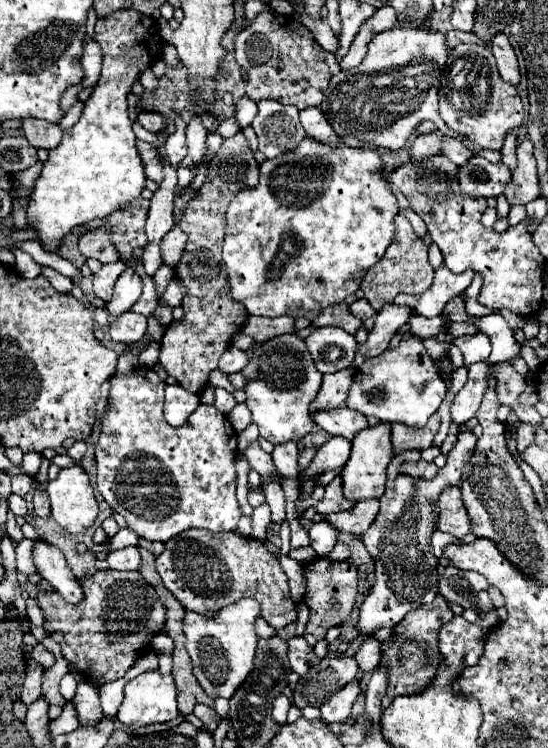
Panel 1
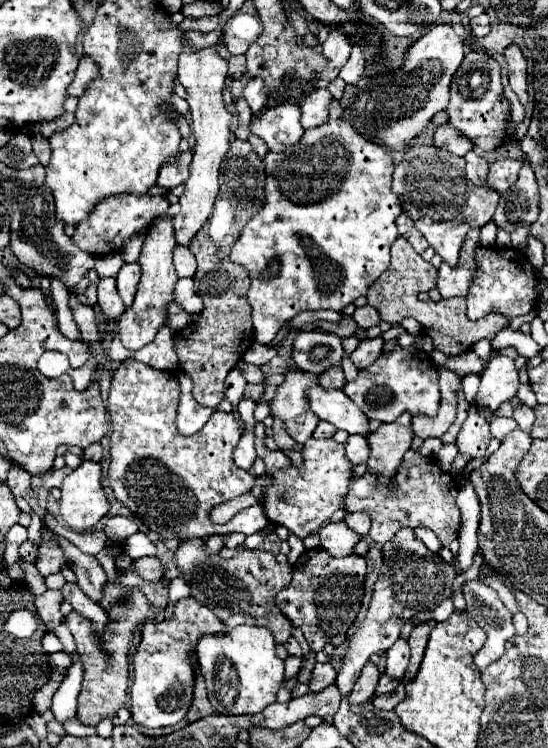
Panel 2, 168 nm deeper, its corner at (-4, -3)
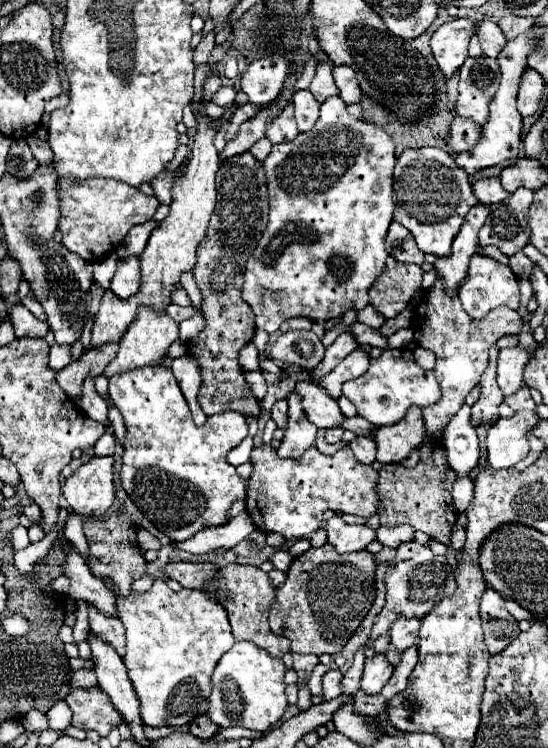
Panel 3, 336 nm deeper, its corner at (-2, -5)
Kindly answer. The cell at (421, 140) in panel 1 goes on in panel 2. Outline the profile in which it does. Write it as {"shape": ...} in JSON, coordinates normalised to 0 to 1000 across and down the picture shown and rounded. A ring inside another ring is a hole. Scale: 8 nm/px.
{"shape":[[[821,166],[799,168],[792,182],[788,182],[788,195],[818,201],[832,209],[847,209],[854,201],[861,201],[861,190],[832,171],[825,171]]]}

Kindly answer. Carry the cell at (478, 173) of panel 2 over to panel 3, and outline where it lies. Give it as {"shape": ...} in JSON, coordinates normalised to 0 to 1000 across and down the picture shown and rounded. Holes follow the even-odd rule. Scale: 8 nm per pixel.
{"shape":[[[883,238],[883,241],[872,241],[861,251],[865,251],[869,265],[880,273],[909,273],[909,270],[920,270],[931,262],[931,257],[923,257],[916,251],[912,238]]]}

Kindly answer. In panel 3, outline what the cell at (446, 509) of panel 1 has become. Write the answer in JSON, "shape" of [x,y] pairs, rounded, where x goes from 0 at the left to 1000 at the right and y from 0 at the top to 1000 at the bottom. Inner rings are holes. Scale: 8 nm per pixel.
{"shape":[[[799,588],[774,591],[766,596],[766,618],[755,626],[704,620],[693,628],[693,642],[690,642],[690,658],[697,668],[690,679],[693,701],[704,703],[745,701],[818,730],[825,714],[821,709],[832,701],[832,684],[825,671],[828,642],[832,642],[832,631],[818,620],[810,594],[803,594]]]}

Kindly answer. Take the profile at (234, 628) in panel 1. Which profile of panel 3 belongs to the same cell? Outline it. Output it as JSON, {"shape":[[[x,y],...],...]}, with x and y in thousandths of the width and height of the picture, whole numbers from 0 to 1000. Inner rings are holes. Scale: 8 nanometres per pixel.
{"shape":[[[431,858],[431,864],[405,877],[398,885],[387,914],[391,922],[383,928],[383,952],[380,957],[401,973],[442,971],[467,979],[485,979],[504,971],[526,947],[526,936],[518,928],[518,898],[522,890],[507,880],[493,880],[485,869],[474,869],[460,858]]]}

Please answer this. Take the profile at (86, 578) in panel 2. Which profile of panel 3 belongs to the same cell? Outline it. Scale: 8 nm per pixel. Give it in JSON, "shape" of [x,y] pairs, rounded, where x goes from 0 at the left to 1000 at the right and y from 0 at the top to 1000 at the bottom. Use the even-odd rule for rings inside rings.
{"shape":[[[164,816],[164,842],[172,850],[179,850],[186,858],[201,861],[219,877],[230,872],[230,858],[226,858],[226,837],[215,826],[190,826],[186,818]]]}

